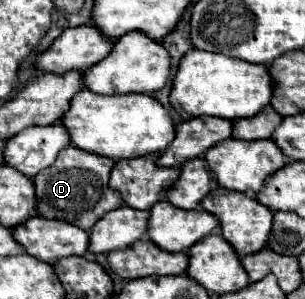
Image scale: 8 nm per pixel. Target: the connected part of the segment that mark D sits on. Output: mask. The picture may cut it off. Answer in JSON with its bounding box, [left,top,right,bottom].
[32,146,122,230]

